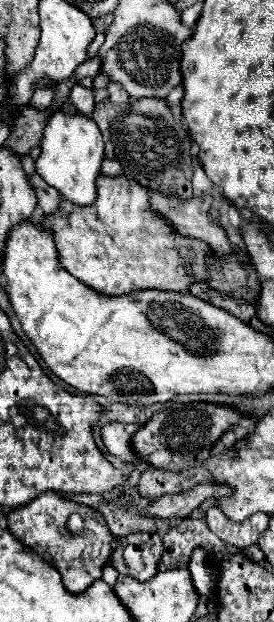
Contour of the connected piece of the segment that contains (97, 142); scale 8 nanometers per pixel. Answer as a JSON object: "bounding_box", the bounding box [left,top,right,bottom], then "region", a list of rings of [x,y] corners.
{"bounding_box":[35,113,105,205],"region":[[[53,113],[47,121],[47,127],[43,131],[41,139],[41,155],[35,161],[37,173],[55,187],[67,201],[75,205],[93,205],[93,199],[97,199],[95,181],[101,175],[101,163],[105,159],[105,145],[103,135],[89,117],[85,115],[65,115],[65,113]]]}

